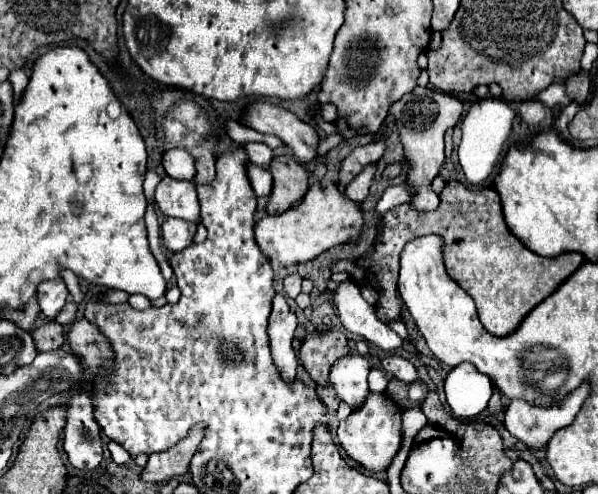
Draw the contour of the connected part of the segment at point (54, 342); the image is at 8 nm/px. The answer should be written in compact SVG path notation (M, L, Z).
M47 322L47 324L39 326L39 328L35 328L31 334L35 336L39 352L57 350L57 348L61 348L65 344L63 326L59 322Z

